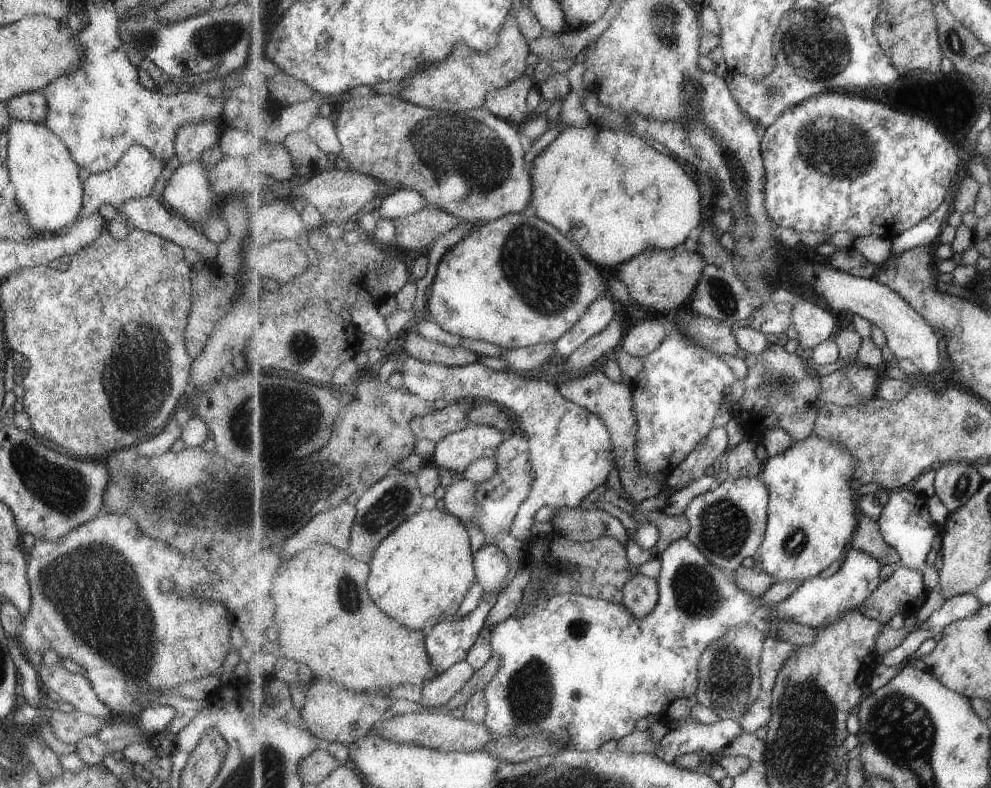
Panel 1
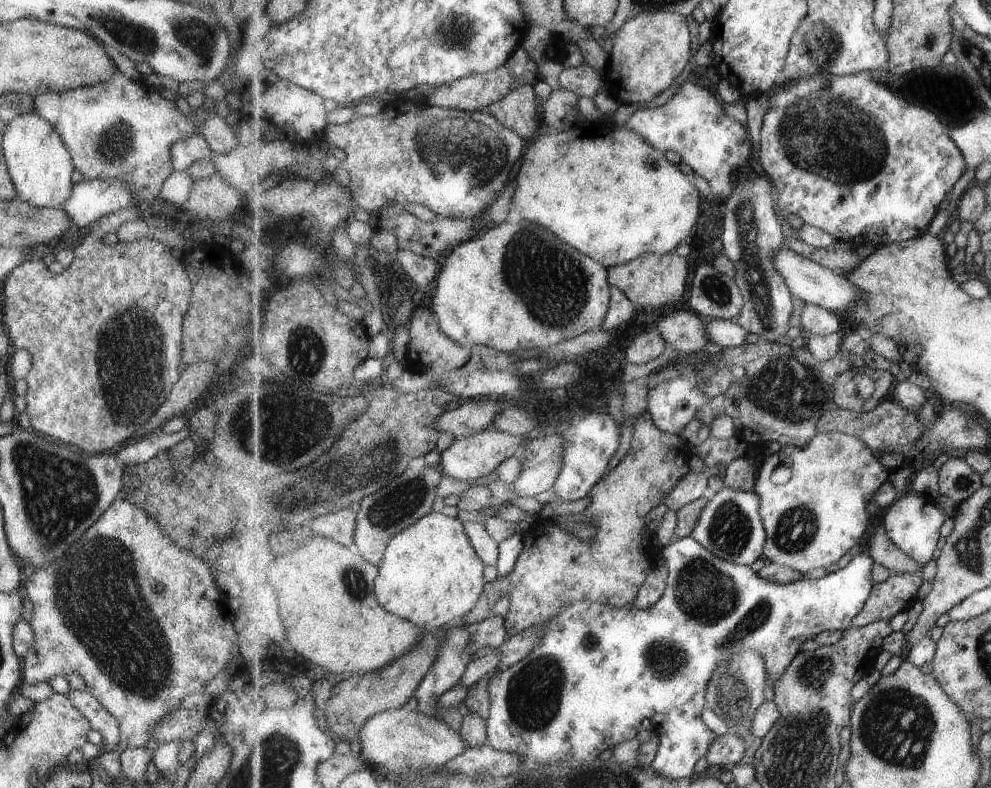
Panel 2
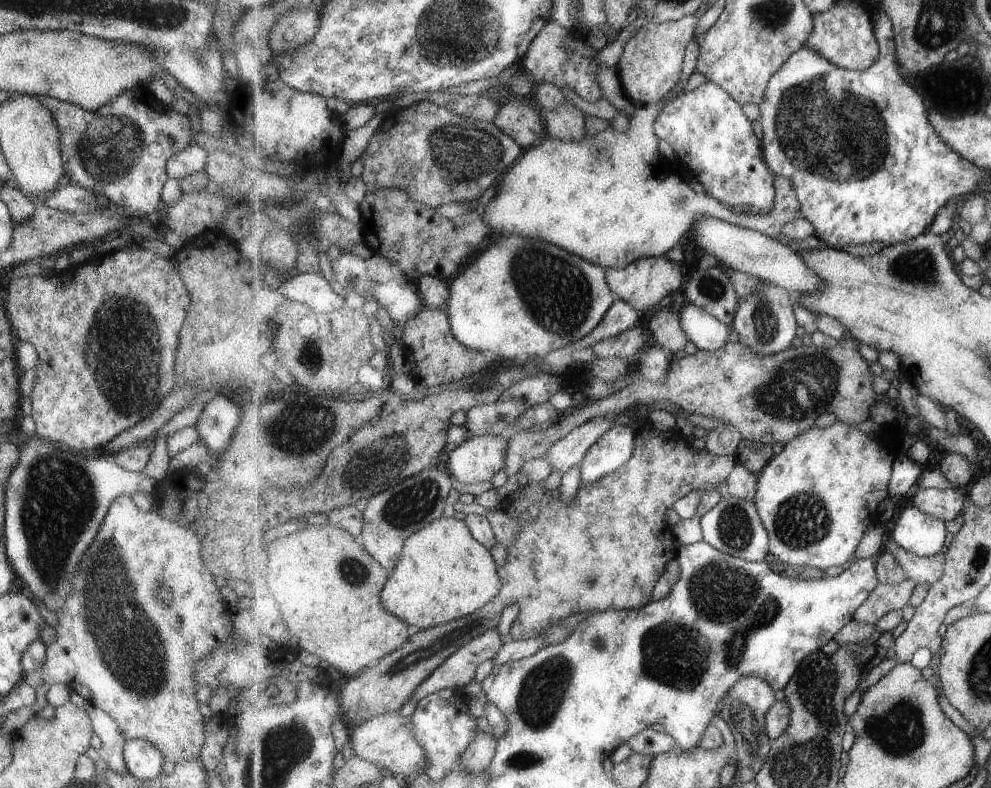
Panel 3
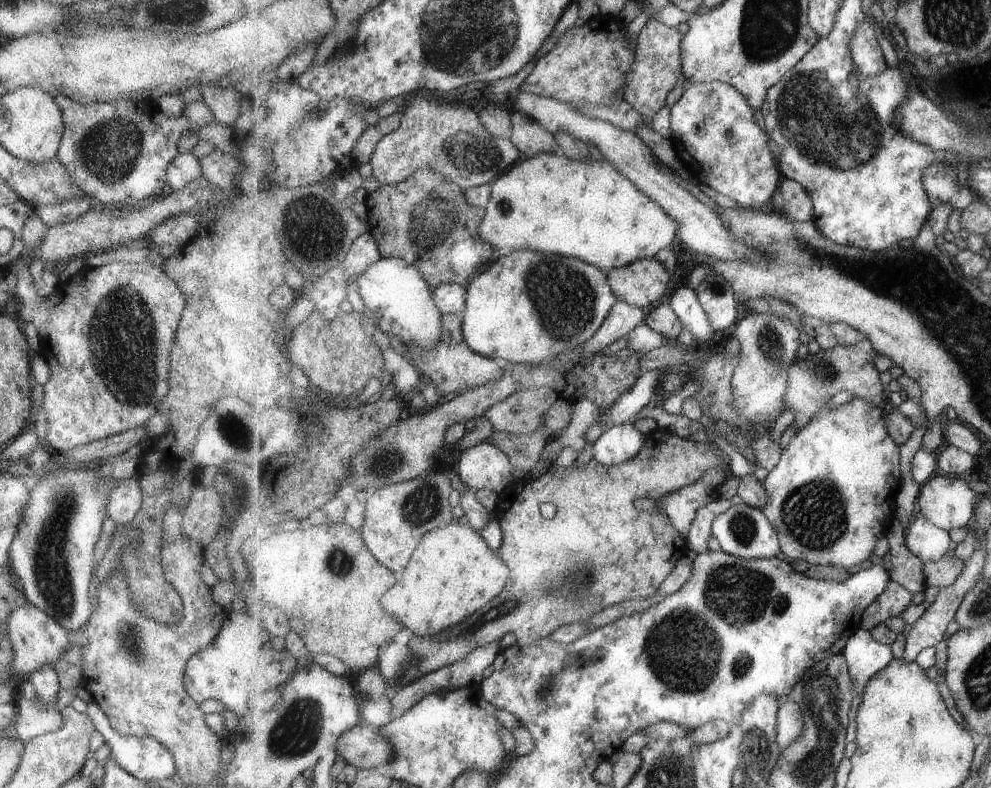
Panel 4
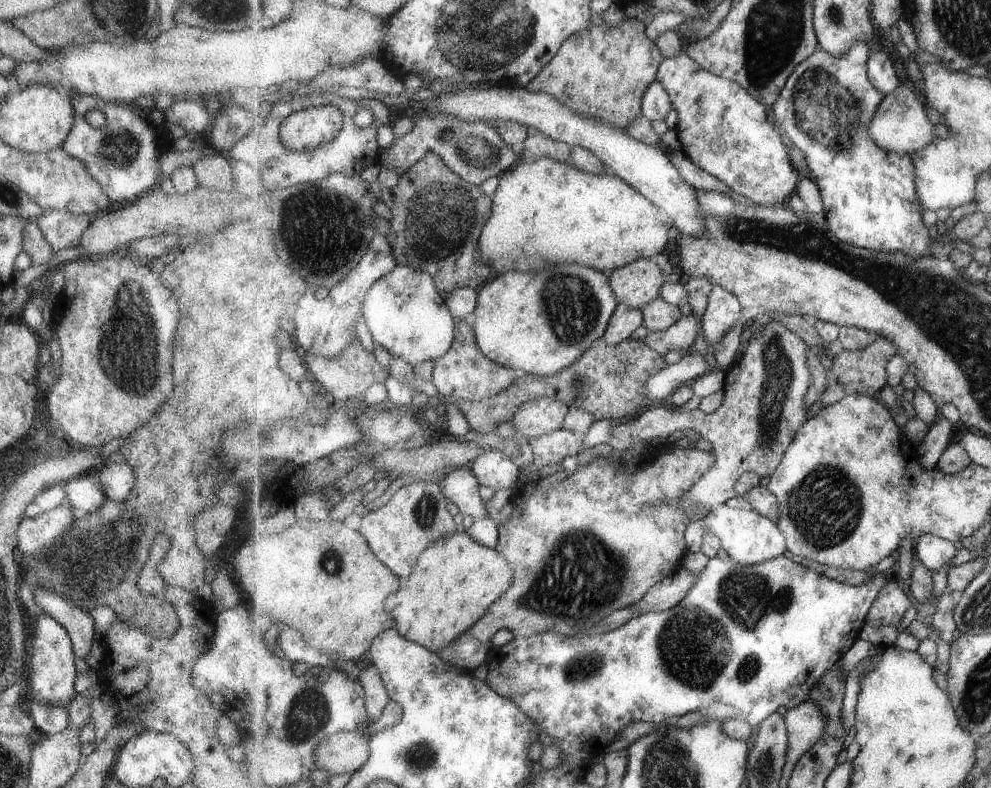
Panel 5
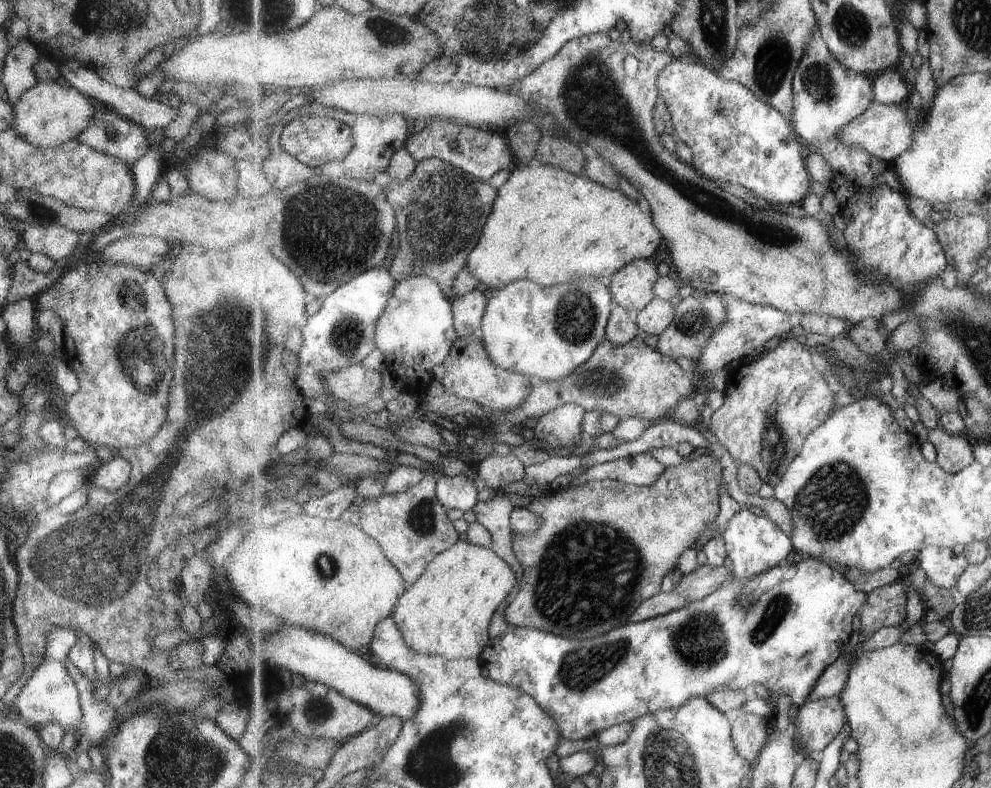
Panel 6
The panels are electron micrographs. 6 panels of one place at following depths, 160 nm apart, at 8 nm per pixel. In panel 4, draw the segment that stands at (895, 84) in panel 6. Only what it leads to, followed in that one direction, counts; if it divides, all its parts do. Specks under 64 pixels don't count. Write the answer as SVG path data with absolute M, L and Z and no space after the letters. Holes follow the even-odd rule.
M866 20L851 42L854 62L865 77L881 75L888 70L875 29L870 21Z

